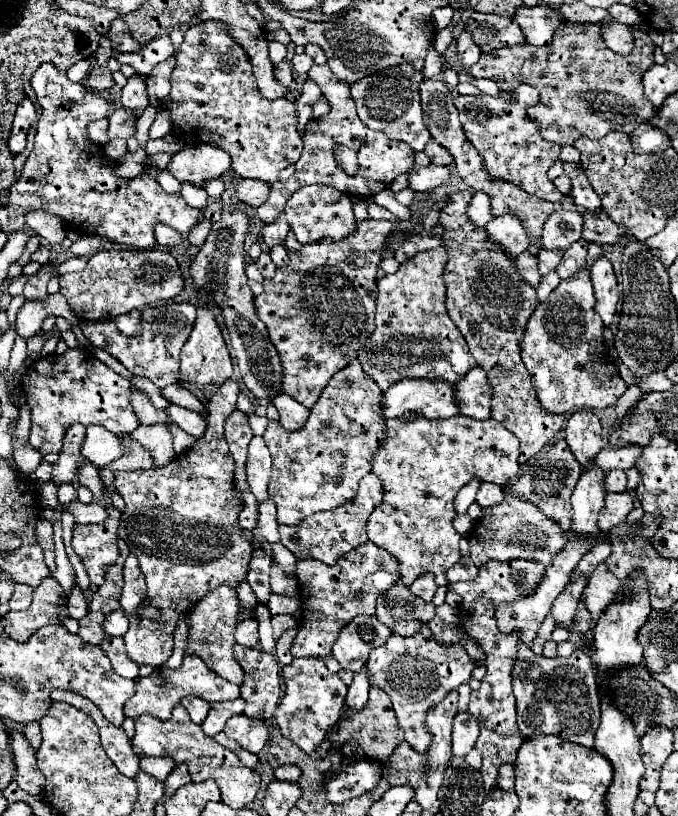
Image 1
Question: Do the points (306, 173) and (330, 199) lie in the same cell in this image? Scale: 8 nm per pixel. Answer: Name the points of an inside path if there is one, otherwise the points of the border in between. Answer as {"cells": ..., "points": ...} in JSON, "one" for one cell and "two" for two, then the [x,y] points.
{"cells":"two","points":[[285,213],[289,198],[299,188],[304,188],[311,184],[326,184],[351,197]]}

